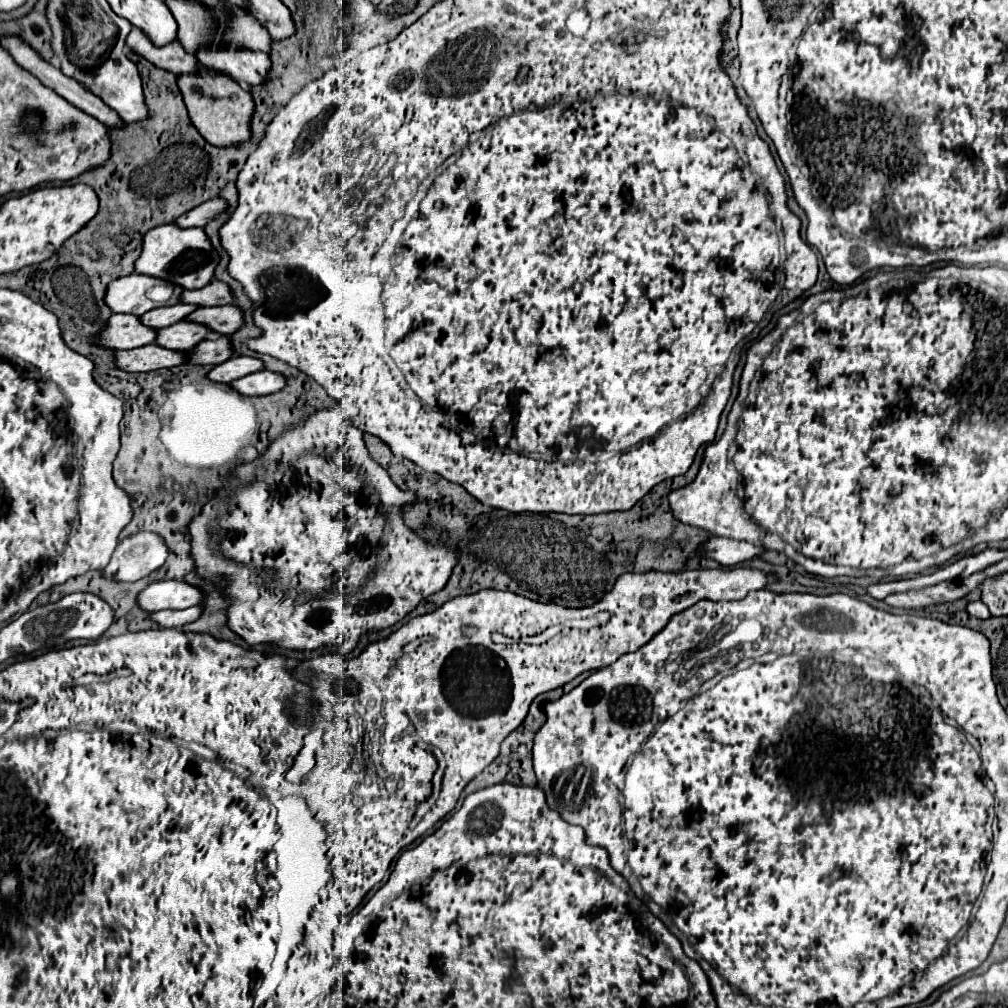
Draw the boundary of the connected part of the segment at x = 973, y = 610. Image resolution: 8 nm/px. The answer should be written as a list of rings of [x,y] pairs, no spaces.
[[[968,602],[968,606],[966,606],[966,612],[968,612],[970,616],[976,616],[976,618],[980,618],[980,620],[986,620],[986,618],[990,618],[990,612],[988,612],[988,608],[986,608],[982,602]]]

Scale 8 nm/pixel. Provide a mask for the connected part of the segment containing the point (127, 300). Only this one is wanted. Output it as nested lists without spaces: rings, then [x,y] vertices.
[[[128,274],[122,276],[118,280],[112,280],[106,286],[106,294],[104,294],[104,302],[112,312],[118,314],[134,314],[141,316],[142,314],[158,308],[158,302],[148,300],[144,294],[148,288],[162,284],[162,280],[156,280],[152,276],[140,276],[140,274]]]

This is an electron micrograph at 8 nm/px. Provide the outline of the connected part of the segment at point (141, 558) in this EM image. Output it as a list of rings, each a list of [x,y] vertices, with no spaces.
[[[140,532],[140,536],[128,536],[126,540],[122,540],[116,546],[116,552],[114,552],[108,568],[102,570],[102,576],[108,580],[114,580],[114,582],[136,582],[136,580],[152,574],[154,570],[158,570],[166,558],[168,558],[168,548],[160,540],[160,536],[156,536],[152,532]]]

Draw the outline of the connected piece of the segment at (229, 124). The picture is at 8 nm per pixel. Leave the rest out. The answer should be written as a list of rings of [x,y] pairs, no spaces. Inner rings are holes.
[[[200,68],[196,74],[180,74],[178,88],[192,118],[192,124],[214,146],[238,144],[250,138],[250,118],[254,114],[254,102],[246,88],[226,74],[214,74],[208,68]]]

